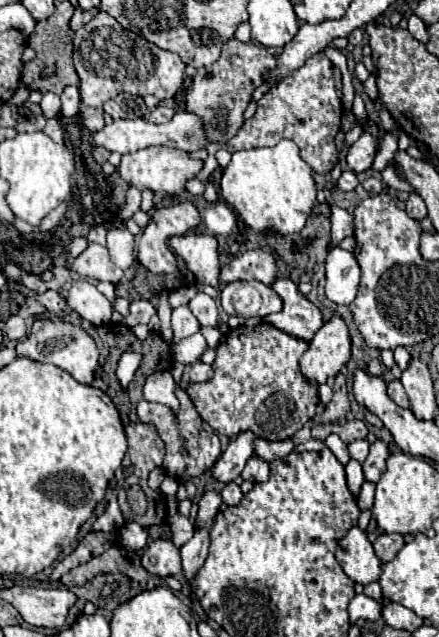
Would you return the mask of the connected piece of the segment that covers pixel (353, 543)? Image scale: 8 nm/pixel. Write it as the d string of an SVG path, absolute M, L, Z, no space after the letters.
M352 528L340 542L336 550L336 560L344 568L350 580L366 586L376 582L382 574L382 562L374 554L374 548L360 528Z

